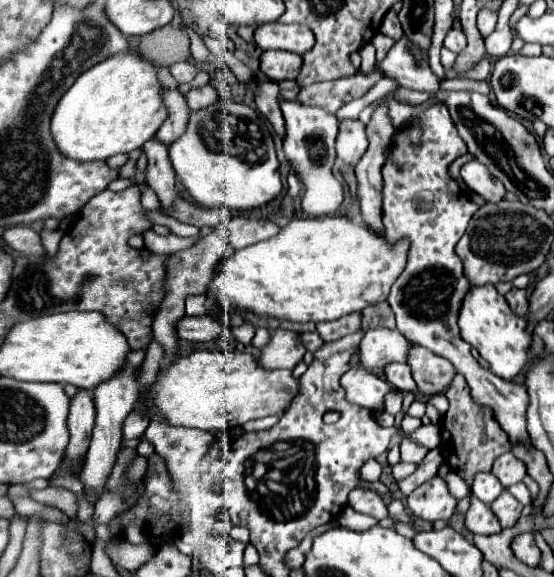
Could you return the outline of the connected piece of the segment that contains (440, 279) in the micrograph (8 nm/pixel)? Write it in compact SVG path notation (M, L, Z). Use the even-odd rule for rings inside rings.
M442 103L425 107L415 119L421 123L421 139L413 143L409 137L393 135L389 159L383 165L383 227L389 241L407 237L411 241L409 259L405 271L393 283L387 297L395 319L397 331L411 343L433 351L453 363L455 371L471 383L471 397L481 407L491 409L495 421L503 425L511 445L523 445L531 449L527 439L527 387L521 381L497 379L491 371L483 371L471 357L471 345L467 345L457 327L459 305L463 303L471 283L463 275L463 265L455 255L455 245L463 237L469 219L479 209L471 199L463 199L459 185L449 177L447 167L459 155L467 153L467 145L459 139L455 125Z

